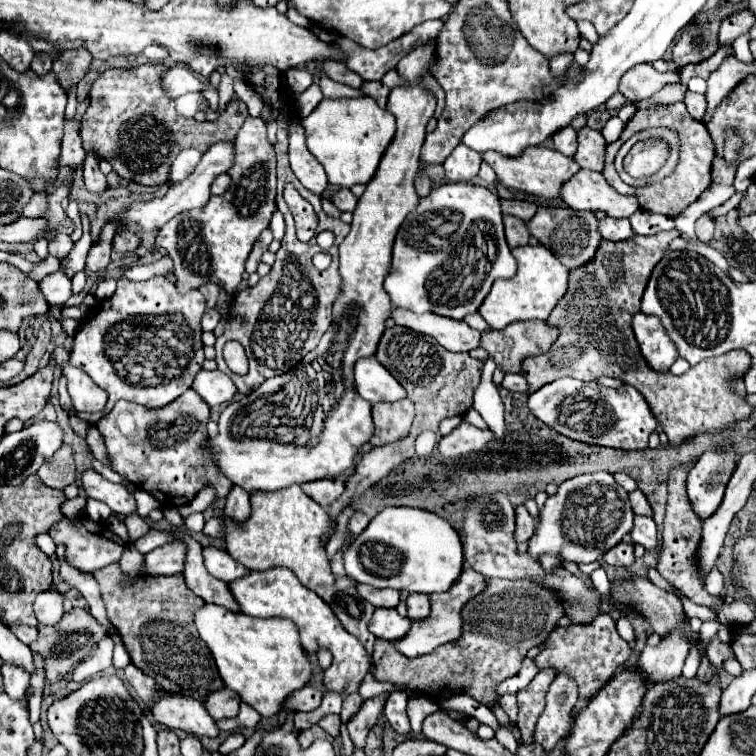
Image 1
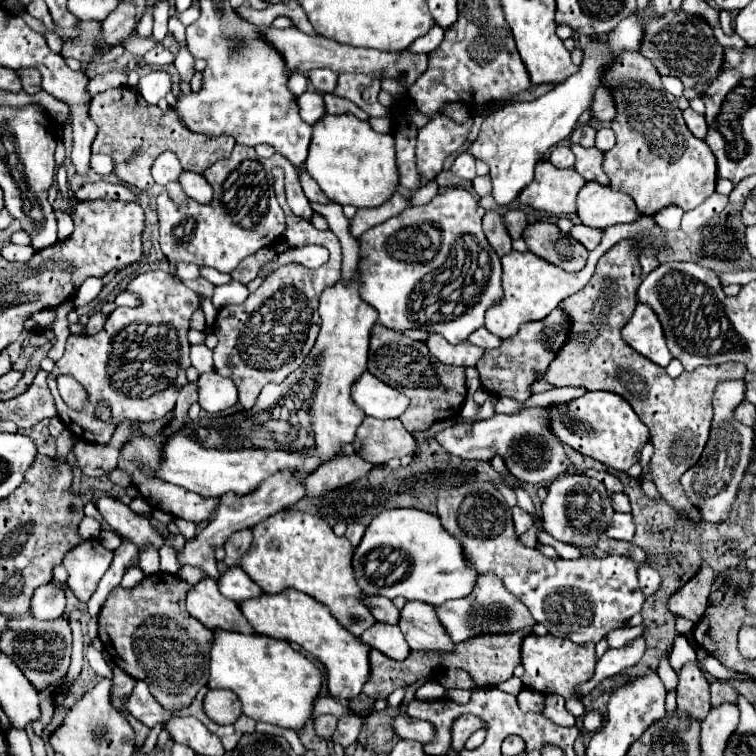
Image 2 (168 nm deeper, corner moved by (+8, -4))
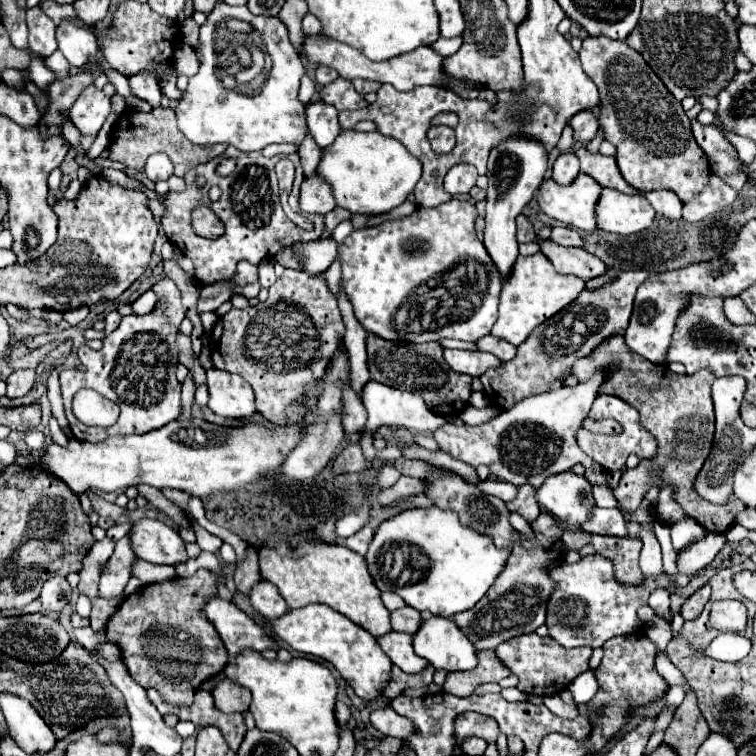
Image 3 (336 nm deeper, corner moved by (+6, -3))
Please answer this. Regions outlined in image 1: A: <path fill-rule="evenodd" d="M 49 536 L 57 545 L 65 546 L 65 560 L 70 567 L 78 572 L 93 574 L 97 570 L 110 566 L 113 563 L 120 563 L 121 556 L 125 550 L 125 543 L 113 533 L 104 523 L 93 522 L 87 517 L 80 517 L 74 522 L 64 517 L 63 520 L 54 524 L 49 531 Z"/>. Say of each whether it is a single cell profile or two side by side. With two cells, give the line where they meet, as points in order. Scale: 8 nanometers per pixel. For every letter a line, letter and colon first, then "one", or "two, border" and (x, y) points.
A: one

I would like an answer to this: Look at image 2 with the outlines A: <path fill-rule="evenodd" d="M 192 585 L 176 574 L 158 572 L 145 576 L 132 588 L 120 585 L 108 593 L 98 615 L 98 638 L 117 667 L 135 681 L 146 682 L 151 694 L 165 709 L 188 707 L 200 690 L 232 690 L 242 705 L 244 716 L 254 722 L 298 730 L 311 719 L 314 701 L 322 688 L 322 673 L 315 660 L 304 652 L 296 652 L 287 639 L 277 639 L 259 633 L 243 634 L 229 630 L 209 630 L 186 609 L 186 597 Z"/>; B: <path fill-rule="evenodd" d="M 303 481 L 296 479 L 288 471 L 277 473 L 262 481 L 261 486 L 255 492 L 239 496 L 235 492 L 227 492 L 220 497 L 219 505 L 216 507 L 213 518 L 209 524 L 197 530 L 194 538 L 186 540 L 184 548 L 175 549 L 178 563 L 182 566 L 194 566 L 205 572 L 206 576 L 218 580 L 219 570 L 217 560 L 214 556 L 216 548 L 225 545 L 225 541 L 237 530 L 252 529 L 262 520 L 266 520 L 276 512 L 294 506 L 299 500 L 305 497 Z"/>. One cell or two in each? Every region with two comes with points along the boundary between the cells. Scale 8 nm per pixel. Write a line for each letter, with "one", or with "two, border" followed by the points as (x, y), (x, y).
A: two, border (212, 631), (209, 641), (209, 676), (207, 687)
B: one

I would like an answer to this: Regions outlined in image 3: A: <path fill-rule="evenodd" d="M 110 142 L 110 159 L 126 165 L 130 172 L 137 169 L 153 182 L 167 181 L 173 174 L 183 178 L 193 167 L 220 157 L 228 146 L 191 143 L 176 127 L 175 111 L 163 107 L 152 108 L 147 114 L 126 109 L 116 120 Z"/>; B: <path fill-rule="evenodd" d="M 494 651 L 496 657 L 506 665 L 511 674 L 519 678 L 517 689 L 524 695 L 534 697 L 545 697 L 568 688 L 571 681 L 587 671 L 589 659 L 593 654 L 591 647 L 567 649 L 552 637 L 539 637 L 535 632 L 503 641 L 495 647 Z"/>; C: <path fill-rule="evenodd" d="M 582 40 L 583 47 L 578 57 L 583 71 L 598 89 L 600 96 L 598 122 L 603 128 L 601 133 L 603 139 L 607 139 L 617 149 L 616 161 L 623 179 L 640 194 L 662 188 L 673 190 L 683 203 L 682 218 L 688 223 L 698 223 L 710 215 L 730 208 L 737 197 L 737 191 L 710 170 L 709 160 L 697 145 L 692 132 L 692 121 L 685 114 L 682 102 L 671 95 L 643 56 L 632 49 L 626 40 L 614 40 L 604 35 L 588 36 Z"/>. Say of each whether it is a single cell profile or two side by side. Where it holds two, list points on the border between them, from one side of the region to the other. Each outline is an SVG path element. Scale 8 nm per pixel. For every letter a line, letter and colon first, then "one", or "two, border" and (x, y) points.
A: two, border (141, 171), (144, 162), (154, 152), (161, 152), (171, 161), (174, 173)
B: one
C: two, border (709, 169), (705, 185), (693, 198), (683, 204)

